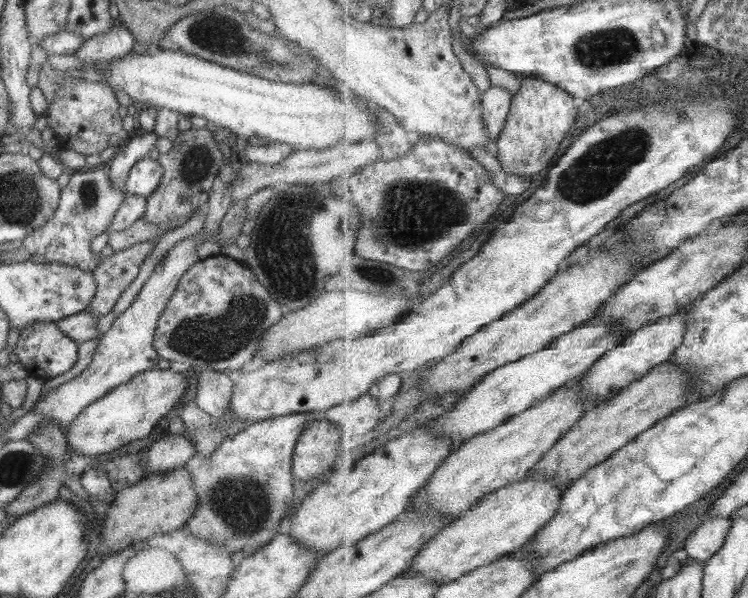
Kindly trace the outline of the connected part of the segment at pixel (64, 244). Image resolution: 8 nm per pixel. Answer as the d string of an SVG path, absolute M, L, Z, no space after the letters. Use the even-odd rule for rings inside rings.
M102 165L89 168L87 172L75 172L60 190L60 199L53 214L44 225L34 229L30 235L22 238L22 247L31 255L39 254L47 261L93 272L100 261L99 254L91 253L89 243L106 231L118 206L124 199L125 190L115 190L110 185Z

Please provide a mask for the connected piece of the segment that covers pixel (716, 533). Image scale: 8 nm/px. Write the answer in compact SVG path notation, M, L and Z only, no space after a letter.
M721 516L699 525L687 536L685 548L688 556L705 564L723 548L732 526L732 519Z

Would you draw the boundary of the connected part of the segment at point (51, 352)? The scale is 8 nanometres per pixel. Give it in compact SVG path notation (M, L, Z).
M55 321L39 322L33 326L25 326L12 347L13 354L27 374L43 381L67 372L77 358L78 344L70 340L55 326Z

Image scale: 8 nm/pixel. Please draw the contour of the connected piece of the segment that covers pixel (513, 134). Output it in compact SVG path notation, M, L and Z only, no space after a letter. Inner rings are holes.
M532 76L524 77L521 83L522 87L512 99L505 128L497 140L497 155L505 171L530 177L549 168L567 132L577 125L577 114L581 112L577 98L559 85Z

